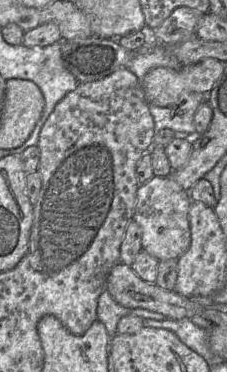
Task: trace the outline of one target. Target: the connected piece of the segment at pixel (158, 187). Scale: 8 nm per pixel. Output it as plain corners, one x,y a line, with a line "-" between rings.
153,176
139,185
136,206
133,214
142,230
142,249
159,261
178,259
191,243
189,209
191,205
189,191
184,190
171,176

